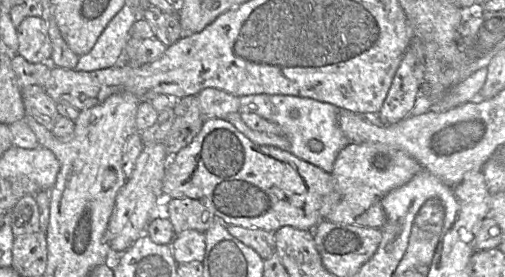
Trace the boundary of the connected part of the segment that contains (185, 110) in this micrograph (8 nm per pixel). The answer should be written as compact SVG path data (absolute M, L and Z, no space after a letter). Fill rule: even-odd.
M198 95L176 100L173 108L175 120L163 141L170 157L189 145L201 131L205 122L201 115Z

